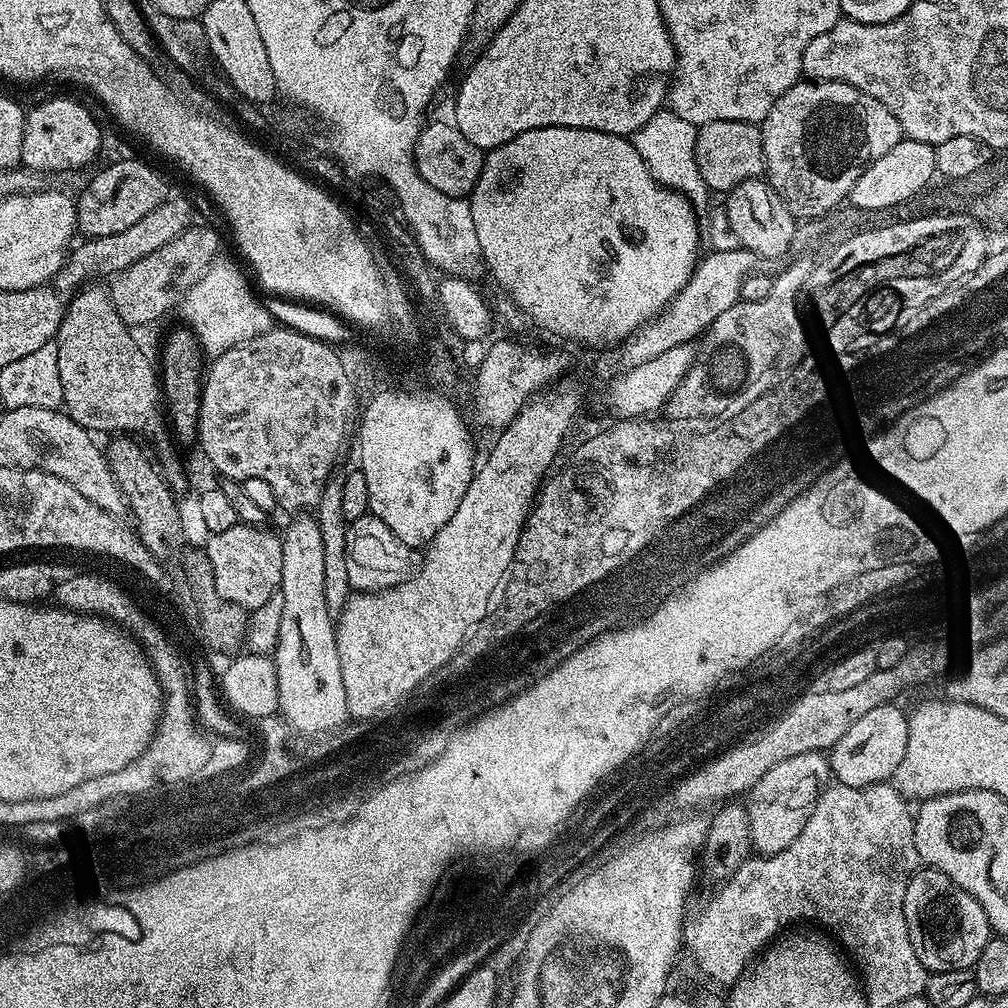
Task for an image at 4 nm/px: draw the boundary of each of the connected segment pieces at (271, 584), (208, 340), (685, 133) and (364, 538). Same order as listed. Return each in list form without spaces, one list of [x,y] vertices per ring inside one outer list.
[[[237,522],[230,530],[213,532],[207,537],[208,566],[212,571],[212,585],[217,594],[226,602],[239,608],[251,610],[264,606],[280,590],[282,582],[281,537],[271,536],[260,526]]]
[[[209,267],[197,277],[183,293],[178,304],[180,316],[184,319],[181,321],[195,336],[199,351],[204,354],[209,352],[209,357],[212,358],[242,342],[250,342],[250,338],[269,332],[274,327],[271,314],[259,299],[256,301],[256,296],[248,289],[247,282],[236,276],[232,268],[214,267]]]
[[[663,108],[657,111],[650,121],[640,127],[630,139],[656,181],[665,188],[680,192],[693,207],[701,208],[700,206],[710,199],[710,193],[702,179],[702,174],[698,171],[697,158],[694,154],[696,129],[697,125],[686,122],[669,108]]]
[[[366,515],[349,523],[346,530],[346,578],[356,592],[381,592],[383,588],[398,586],[407,580],[414,571],[412,564],[413,549],[407,548],[374,515]]]

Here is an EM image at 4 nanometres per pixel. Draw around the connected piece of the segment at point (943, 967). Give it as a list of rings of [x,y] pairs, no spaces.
[[[921,867],[910,878],[906,886],[904,913],[910,942],[914,942],[914,954],[918,954],[918,962],[922,962],[932,974],[975,968],[978,954],[986,950],[986,942],[994,936],[986,910],[982,910],[978,898],[966,894],[962,886],[936,868]]]

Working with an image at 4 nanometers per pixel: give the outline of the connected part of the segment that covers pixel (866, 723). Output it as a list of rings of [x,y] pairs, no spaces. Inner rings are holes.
[[[895,703],[874,706],[867,714],[862,714],[842,738],[830,750],[830,772],[839,783],[855,788],[865,788],[871,784],[891,781],[896,775],[898,764],[906,758],[908,741],[908,716]]]

